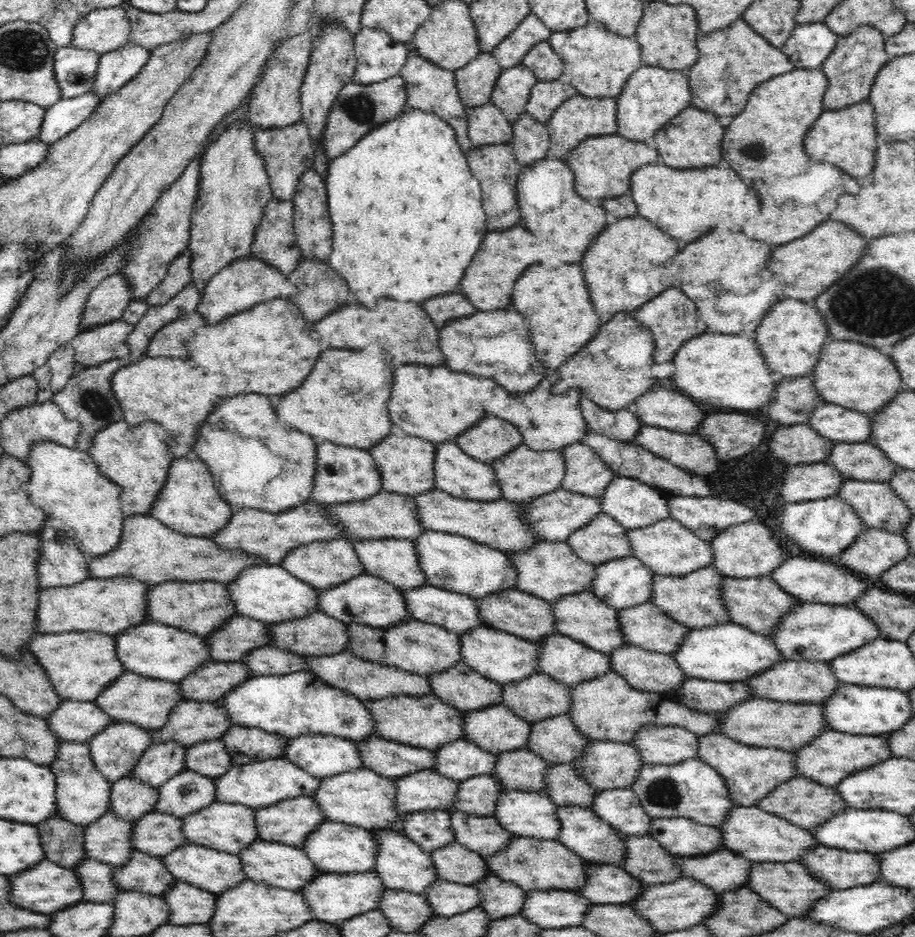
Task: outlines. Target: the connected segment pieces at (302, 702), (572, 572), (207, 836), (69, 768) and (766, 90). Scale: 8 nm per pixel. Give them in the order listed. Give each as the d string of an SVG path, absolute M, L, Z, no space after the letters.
M308 671L247 678L214 704L222 705L227 718L236 725L258 727L288 739L300 735L334 735L356 743L377 735L363 700L326 684Z
M538 541L527 549L510 551L506 554L518 573L516 589L542 599L546 603L551 604L560 600L562 596L570 596L576 592L591 592L592 590L596 565L576 557L567 542Z
M214 801L204 808L198 809L195 813L183 816L181 818L182 833L188 843L238 855L254 840L260 840L258 830L255 828L253 810L254 808L243 804Z
M62 741L49 767L57 780L55 805L60 817L85 827L105 815L105 812L111 811L112 782L106 780L106 777L102 776L102 773L95 767L88 743Z
M822 68L792 69L758 84L746 108L725 126L722 140L722 158L746 184L768 176L796 176L806 170L810 160L817 160L804 151L804 135L824 112L828 84Z

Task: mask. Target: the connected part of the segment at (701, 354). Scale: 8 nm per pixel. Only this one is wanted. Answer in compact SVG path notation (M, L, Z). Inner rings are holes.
M700 333L685 340L671 362L676 370L670 380L676 384L676 390L702 404L733 408L737 412L766 407L779 378L768 368L752 336L744 334Z

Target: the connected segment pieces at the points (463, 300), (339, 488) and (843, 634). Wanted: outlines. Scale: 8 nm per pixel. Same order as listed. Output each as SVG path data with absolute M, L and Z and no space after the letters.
M456 290L422 302L422 308L428 312L429 317L439 329L448 321L471 315L477 311L477 308L466 296L461 292L458 294Z
M330 441L317 442L314 486L310 501L322 505L361 501L382 490L381 476L370 451L337 445Z
M818 603L798 604L781 618L776 632L769 636L770 641L786 660L826 661L842 653L858 650L876 638L886 638L870 617L852 606L828 605Z

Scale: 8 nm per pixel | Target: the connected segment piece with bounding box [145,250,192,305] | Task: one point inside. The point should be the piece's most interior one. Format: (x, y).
(179, 275)

